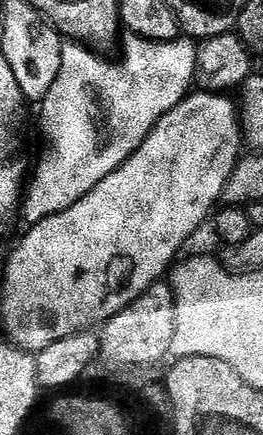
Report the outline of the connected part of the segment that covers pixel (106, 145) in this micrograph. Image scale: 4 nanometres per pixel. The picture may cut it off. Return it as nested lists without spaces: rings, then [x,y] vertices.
[[[127,35],[121,41],[122,60],[105,60],[105,55],[95,49],[77,42],[66,42],[62,45],[60,74],[52,82],[52,90],[40,102],[42,108],[42,136],[46,139],[46,149],[38,160],[38,169],[34,172],[34,181],[29,181],[20,204],[20,216],[33,226],[68,210],[84,194],[91,192],[96,185],[104,182],[126,157],[132,155],[142,145],[142,140],[156,126],[156,122],[168,110],[172,110],[185,100],[195,83],[194,71],[198,57],[198,44],[190,38],[179,38],[172,41],[150,41],[144,37]]]

